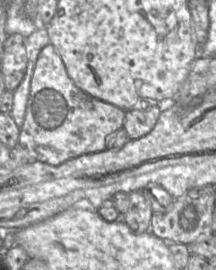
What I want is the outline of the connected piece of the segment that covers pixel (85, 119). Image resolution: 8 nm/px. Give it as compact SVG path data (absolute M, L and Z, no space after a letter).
M50 43L42 49L37 58L18 145L26 149L35 160L57 166L84 154L106 150L107 138L123 128L125 113L126 111L117 106L94 98L79 89L68 76L60 55Z

